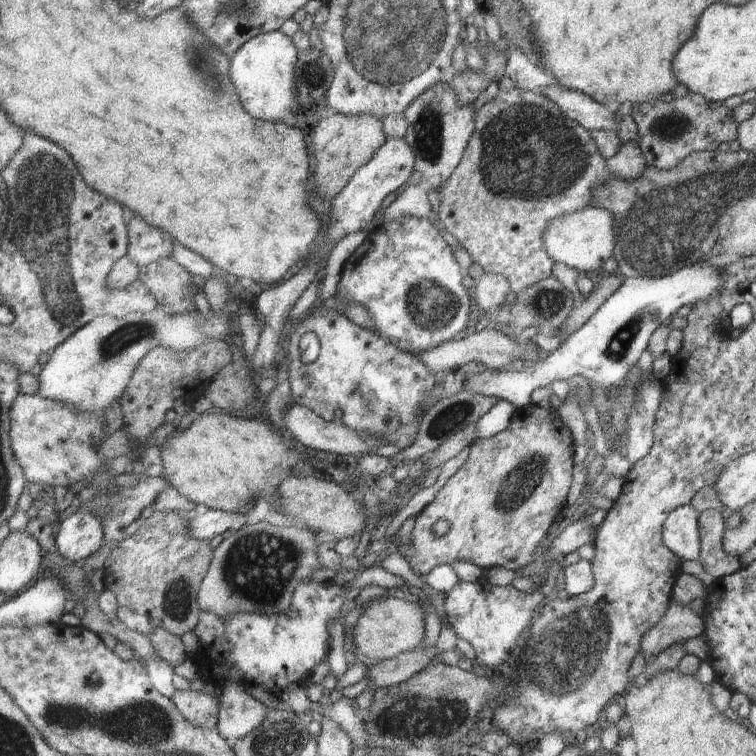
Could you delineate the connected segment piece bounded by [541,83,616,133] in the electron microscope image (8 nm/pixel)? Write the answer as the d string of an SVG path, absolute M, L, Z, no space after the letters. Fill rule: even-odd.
M557 83L541 90L573 122L577 122L585 131L605 130L615 133L615 113L608 112L604 105L599 105L585 94L561 88Z

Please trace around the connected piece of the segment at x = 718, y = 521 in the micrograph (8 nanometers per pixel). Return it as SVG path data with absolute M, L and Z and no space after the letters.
M707 510L696 514L700 550L698 561L701 568L714 578L732 574L740 568L737 557L725 554L722 548L724 520L720 512Z

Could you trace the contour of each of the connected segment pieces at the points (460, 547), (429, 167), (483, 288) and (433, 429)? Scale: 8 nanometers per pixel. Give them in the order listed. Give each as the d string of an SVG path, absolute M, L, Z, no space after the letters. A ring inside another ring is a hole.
M530 402L525 407L514 408L507 428L491 438L477 439L471 446L470 458L465 466L443 486L435 501L417 515L411 542L399 549L413 573L425 579L433 568L451 565L457 560L473 562L483 570L497 566L517 571L530 564L535 547L566 506L574 447L570 431L549 409ZM439 519L449 524L449 530L443 536L435 536L433 532L433 526Z
M447 80L427 90L404 112L408 121L406 140L415 154L415 170L422 174L423 182L438 191L463 160L465 148L476 132L473 105L460 106L457 94L449 88Z
M483 273L476 281L473 289L477 315L491 313L504 302L505 295L509 292L507 280L494 273ZM481 308L481 312L479 312Z
M462 389L453 396L444 395L434 406L429 406L427 410L423 412L420 419L420 435L417 438L415 444L412 447L407 447L401 450L398 454L389 457L392 465L396 465L400 462L405 463L410 460L417 460L426 458L429 454L435 452L439 446L442 446L451 440L454 435L459 434L469 428L471 424L475 424L479 418L485 416L489 410L493 407L495 402L499 402L501 398L493 398L493 396L484 396L479 392L469 392L469 390Z

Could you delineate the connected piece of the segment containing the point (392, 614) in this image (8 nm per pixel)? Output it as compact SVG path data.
M396 592L367 603L366 610L351 631L354 651L373 658L373 660L382 661L422 646L423 638L425 638L427 610L423 603L409 602Z

